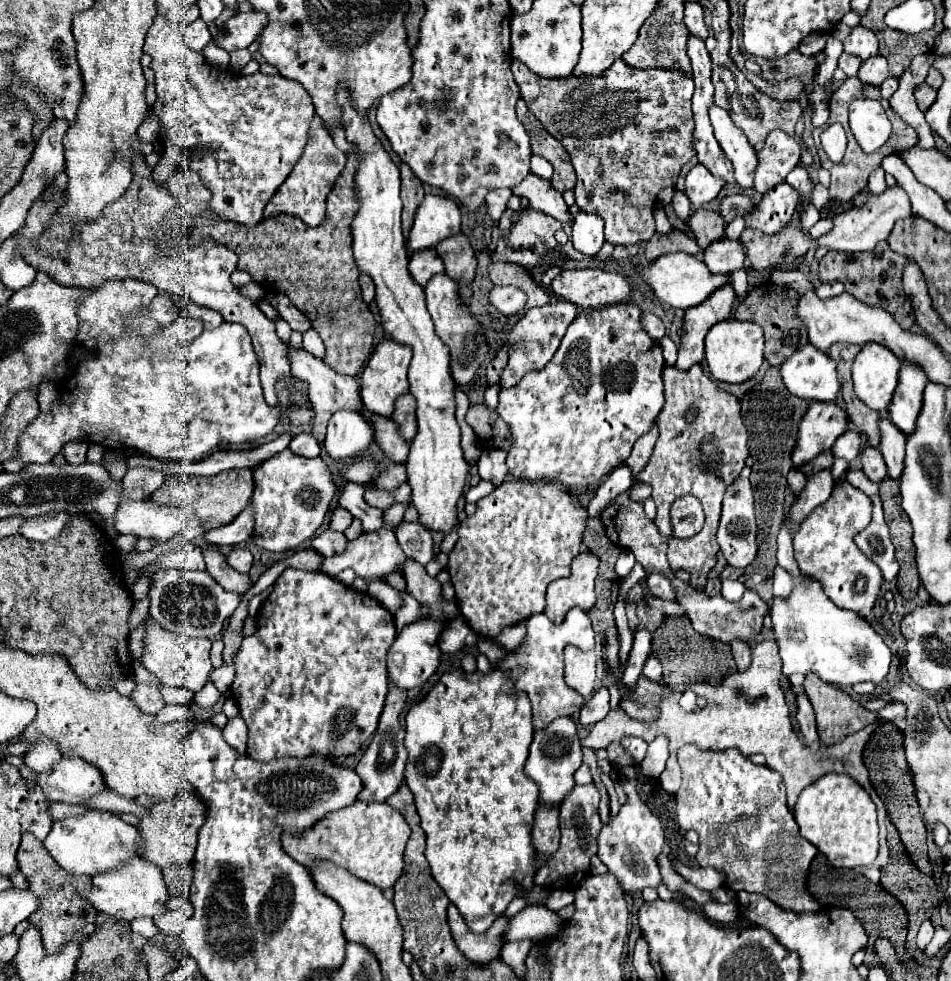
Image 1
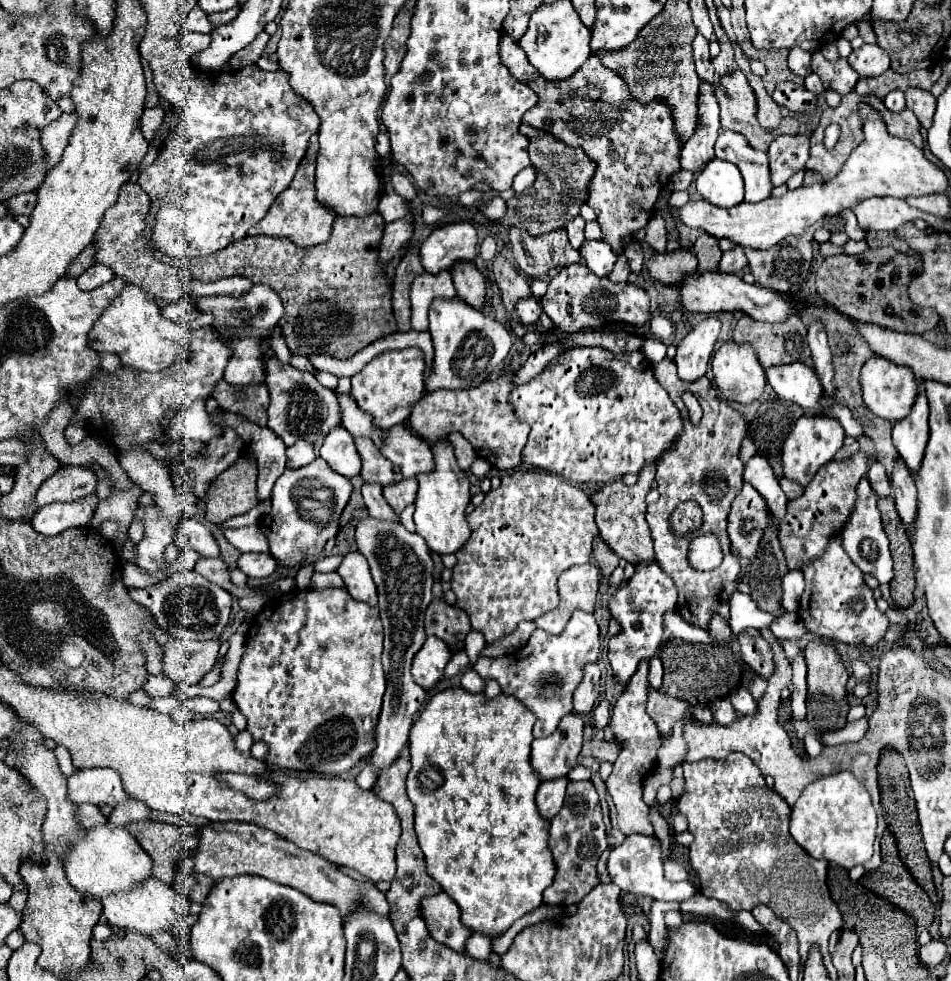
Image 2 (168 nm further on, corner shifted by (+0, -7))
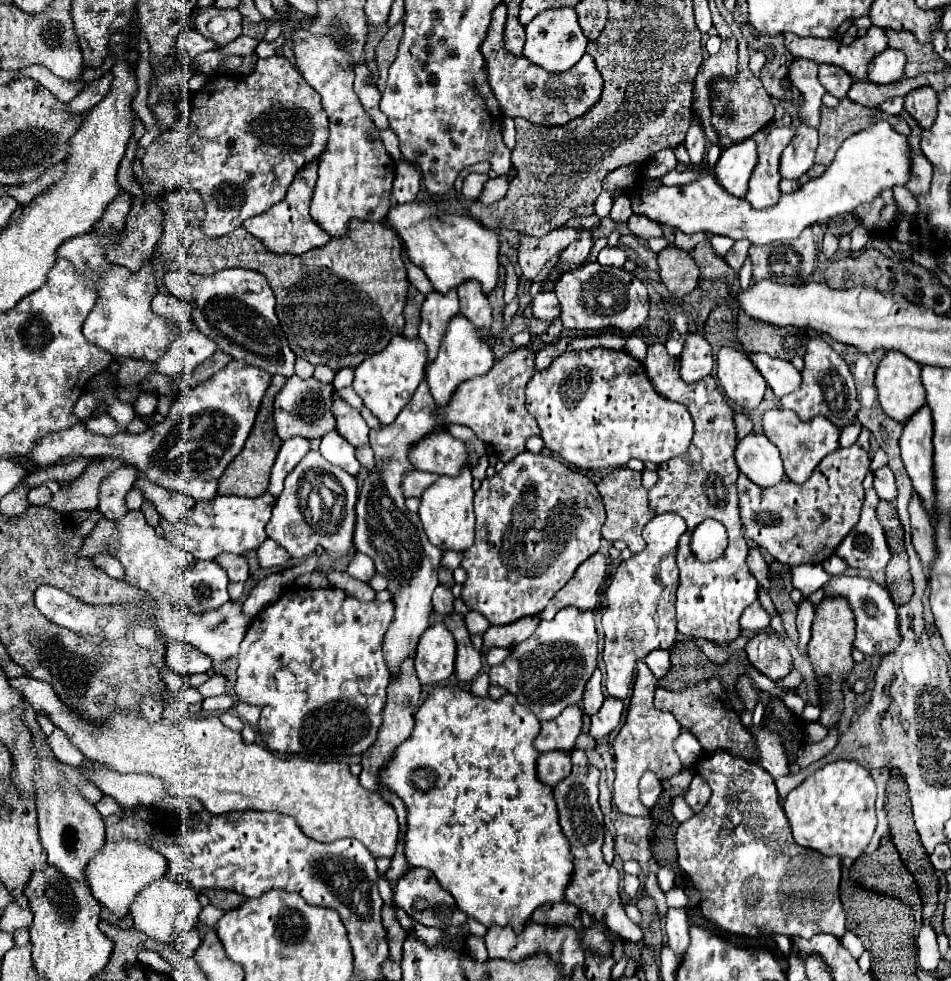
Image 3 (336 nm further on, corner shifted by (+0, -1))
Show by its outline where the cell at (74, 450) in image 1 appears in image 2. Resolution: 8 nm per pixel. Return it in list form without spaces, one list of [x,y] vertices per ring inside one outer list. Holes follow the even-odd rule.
[[[66,426],[66,430],[64,430],[64,434],[66,434],[66,440],[68,440],[68,444],[78,444],[78,442],[82,442],[82,438],[86,436],[86,430],[82,430],[82,426]]]

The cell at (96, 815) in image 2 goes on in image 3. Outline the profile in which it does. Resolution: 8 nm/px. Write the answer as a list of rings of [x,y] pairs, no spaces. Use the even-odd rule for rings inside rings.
[[[104,796],[98,804],[96,804],[96,810],[106,818],[106,816],[110,816],[110,814],[116,814],[116,812],[120,812],[122,808],[116,804],[116,800],[110,800],[108,796]]]

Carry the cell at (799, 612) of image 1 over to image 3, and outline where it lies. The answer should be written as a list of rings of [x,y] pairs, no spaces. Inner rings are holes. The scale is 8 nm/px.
[[[750,434],[744,440],[738,440],[736,462],[740,472],[762,488],[776,486],[784,478],[778,448],[764,434]]]

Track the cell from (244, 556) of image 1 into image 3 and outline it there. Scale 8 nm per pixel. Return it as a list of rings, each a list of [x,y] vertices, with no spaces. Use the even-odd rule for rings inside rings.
[[[270,538],[260,544],[260,548],[256,550],[256,554],[258,554],[260,568],[282,568],[290,560],[288,552],[284,548],[280,548],[280,544],[276,544]]]

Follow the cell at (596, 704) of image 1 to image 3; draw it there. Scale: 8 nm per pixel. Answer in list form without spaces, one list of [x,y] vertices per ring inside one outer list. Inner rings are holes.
[[[608,696],[608,698],[604,700],[602,708],[592,716],[590,734],[592,734],[596,740],[602,740],[604,736],[608,736],[608,734],[620,724],[622,712],[624,712],[622,700]]]

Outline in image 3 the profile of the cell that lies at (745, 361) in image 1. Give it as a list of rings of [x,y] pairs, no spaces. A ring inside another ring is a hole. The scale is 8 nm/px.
[[[720,348],[716,356],[718,380],[726,396],[744,410],[756,408],[766,392],[766,380],[752,364],[746,352],[738,348]]]

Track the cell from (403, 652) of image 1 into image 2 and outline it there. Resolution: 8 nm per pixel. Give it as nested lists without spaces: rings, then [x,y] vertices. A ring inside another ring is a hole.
[[[428,636],[426,644],[414,656],[414,662],[412,662],[414,682],[420,684],[424,690],[430,690],[444,676],[444,668],[450,658],[452,658],[452,652],[446,646],[446,642],[442,642],[436,636]]]

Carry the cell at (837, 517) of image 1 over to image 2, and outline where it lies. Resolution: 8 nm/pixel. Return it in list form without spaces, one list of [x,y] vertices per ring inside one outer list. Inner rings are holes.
[[[834,536],[828,542],[826,552],[804,566],[806,590],[800,600],[800,616],[810,628],[814,636],[834,638],[836,642],[844,642],[856,648],[872,648],[882,640],[888,630],[888,618],[876,608],[872,590],[862,580],[862,570],[850,562],[848,554],[842,550],[842,538]],[[810,610],[810,614],[802,614]]]

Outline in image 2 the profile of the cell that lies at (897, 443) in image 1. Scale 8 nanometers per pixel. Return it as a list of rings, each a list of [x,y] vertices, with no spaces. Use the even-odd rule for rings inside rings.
[[[898,460],[892,476],[892,488],[894,488],[894,498],[896,498],[896,508],[902,518],[902,524],[906,526],[908,534],[914,532],[914,518],[918,510],[918,496],[916,496],[916,486],[912,480],[912,474],[904,466],[902,460]]]

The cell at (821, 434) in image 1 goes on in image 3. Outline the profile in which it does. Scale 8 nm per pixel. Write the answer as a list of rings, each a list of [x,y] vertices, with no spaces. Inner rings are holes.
[[[768,410],[764,414],[764,432],[768,440],[778,446],[782,462],[784,462],[784,472],[796,484],[806,482],[812,476],[814,468],[822,462],[822,458],[826,458],[828,454],[840,448],[838,426],[834,426],[826,418],[812,418],[808,422],[802,422],[792,410]]]

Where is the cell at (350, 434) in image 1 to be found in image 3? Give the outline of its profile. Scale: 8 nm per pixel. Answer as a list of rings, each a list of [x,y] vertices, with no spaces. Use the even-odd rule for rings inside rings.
[[[330,430],[326,436],[322,436],[320,442],[320,454],[334,466],[346,470],[348,474],[356,476],[360,472],[360,462],[356,460],[356,450],[352,444],[348,444],[336,430]]]

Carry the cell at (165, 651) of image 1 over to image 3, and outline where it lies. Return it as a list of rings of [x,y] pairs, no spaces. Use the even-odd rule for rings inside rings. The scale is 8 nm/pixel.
[[[170,642],[166,646],[166,664],[180,676],[192,676],[210,670],[212,658],[202,650],[194,648],[192,644]]]

